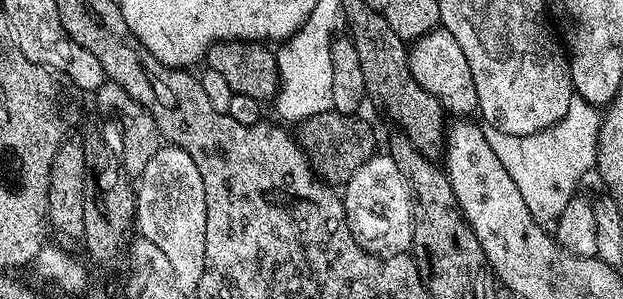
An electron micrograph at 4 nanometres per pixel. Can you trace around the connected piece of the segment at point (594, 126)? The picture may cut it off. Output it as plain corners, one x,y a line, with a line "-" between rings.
575,98
560,122
541,132
516,136
492,126
484,129
485,140
495,152
495,158
503,162
503,170
511,174
523,202
527,202
527,210
531,210
538,222
556,221
578,191
577,183
594,171
602,119
598,105

